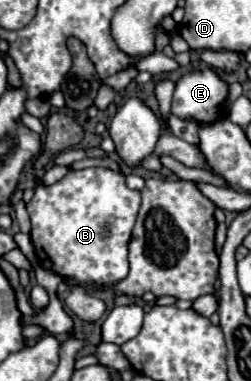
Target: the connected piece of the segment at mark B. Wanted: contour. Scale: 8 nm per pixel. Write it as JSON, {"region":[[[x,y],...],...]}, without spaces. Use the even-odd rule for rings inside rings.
{"region":[[[89,167],[67,173],[61,181],[49,187],[35,187],[35,195],[27,205],[31,217],[31,241],[37,251],[41,267],[55,271],[61,277],[73,277],[81,283],[115,283],[129,273],[127,245],[131,229],[139,213],[139,191],[133,191],[125,183],[125,175],[107,167]]]}

